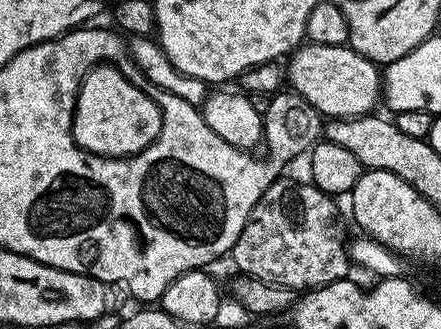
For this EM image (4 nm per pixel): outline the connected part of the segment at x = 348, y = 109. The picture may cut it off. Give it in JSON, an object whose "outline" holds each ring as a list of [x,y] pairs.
{"outline":[[[307,42],[295,49],[289,63],[285,76],[290,87],[324,118],[352,120],[355,116],[369,116],[381,104],[383,78],[380,65],[357,54],[349,46],[321,46]]]}

